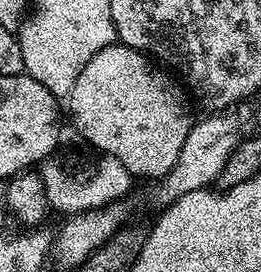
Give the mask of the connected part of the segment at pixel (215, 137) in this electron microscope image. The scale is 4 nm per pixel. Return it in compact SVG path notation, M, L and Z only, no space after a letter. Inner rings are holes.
M210 113L205 116L207 119L199 118L193 124L179 156L176 157L175 164L166 175L153 184L154 203L158 209L170 207L180 197L184 197L184 193L209 188L217 180L220 169L244 138L243 132L238 132L237 117L230 114L234 113Z

